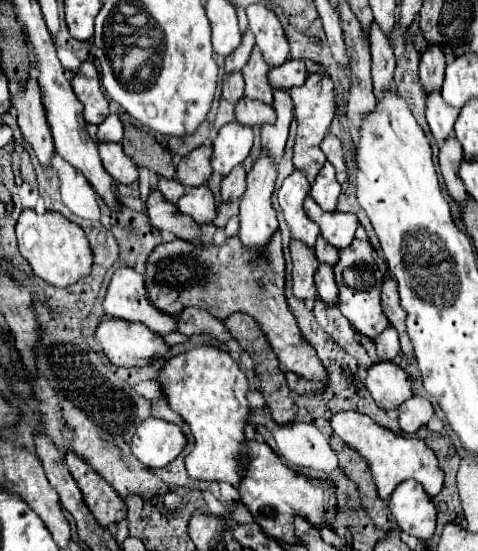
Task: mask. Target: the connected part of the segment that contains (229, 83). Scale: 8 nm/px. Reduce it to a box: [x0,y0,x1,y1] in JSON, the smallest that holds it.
[222,72,244,104]

